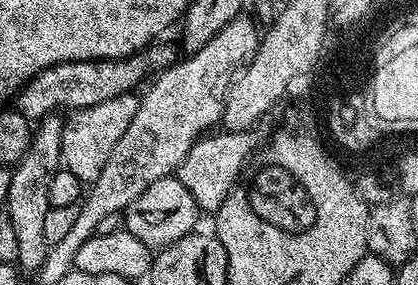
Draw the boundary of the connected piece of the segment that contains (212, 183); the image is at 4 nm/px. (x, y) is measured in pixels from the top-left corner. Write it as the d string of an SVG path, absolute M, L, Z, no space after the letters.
M225 130L221 134L217 133L209 132L198 138L191 152L183 156L175 171L175 177L183 184L183 188L187 188L187 192L191 192L198 211L201 212L216 212L223 200L227 200L233 187L242 181L241 169L247 166L251 155L259 146L256 133L247 130Z

